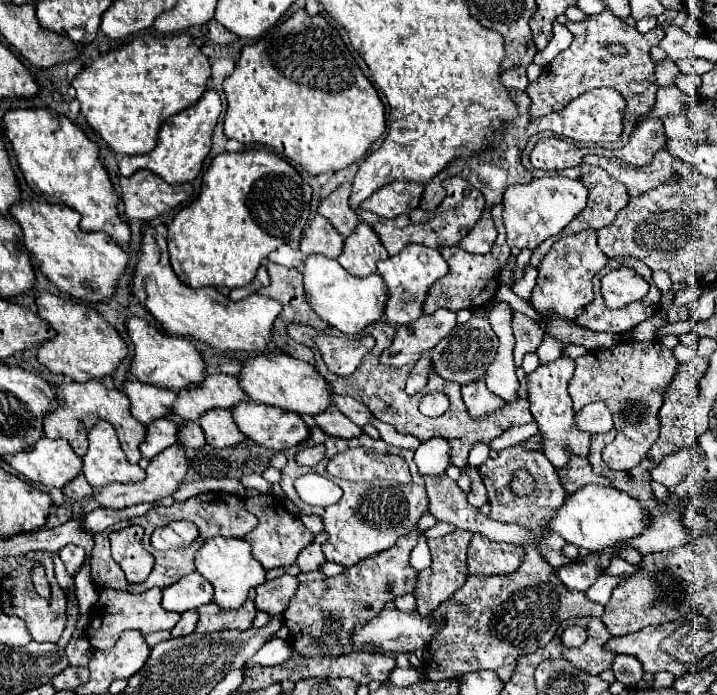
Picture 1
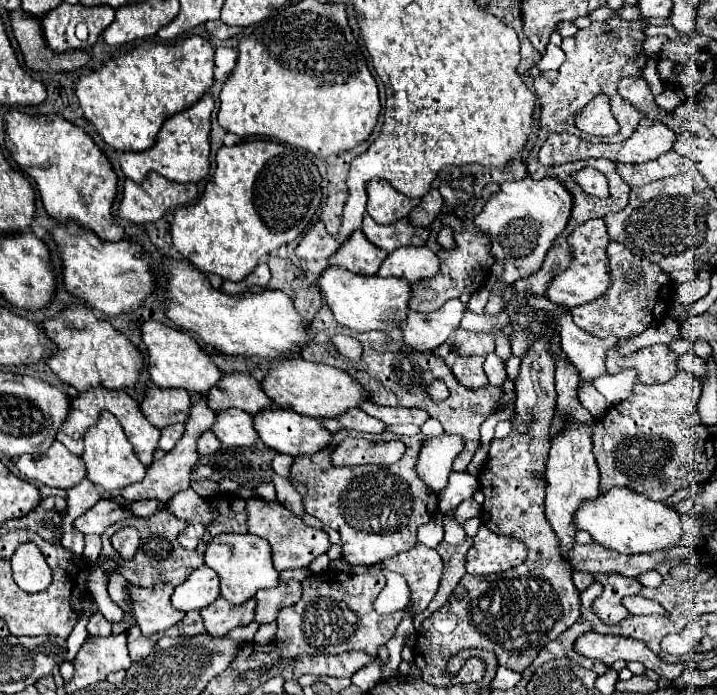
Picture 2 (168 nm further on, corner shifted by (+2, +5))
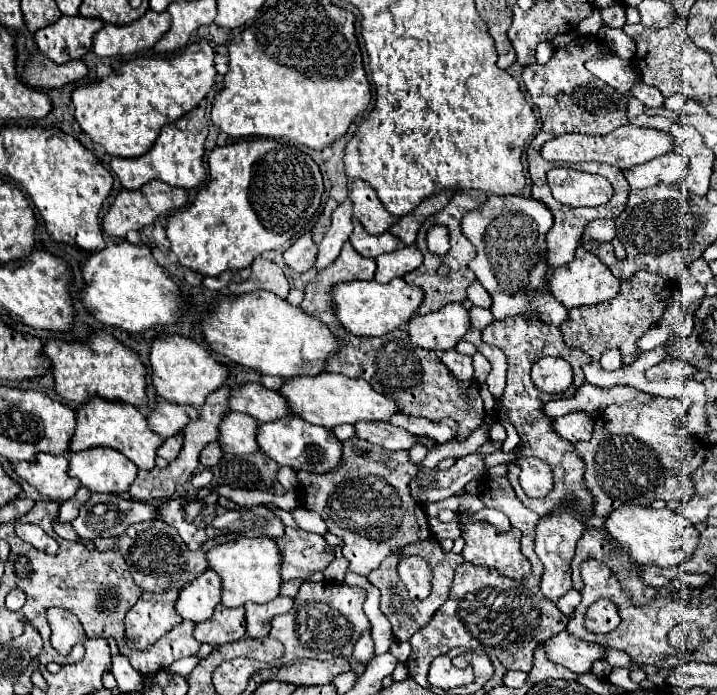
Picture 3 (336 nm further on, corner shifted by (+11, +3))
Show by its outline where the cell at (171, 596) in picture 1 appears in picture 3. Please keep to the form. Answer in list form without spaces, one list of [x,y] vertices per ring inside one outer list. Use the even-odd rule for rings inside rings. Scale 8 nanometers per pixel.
[[[206,570],[196,582],[190,582],[184,590],[180,590],[176,610],[184,620],[204,622],[212,618],[214,608],[220,604],[222,582],[214,570]]]

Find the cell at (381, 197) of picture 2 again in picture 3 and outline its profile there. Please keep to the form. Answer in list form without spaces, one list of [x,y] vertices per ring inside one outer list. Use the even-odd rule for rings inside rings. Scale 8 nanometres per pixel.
[[[364,180],[350,182],[350,200],[352,200],[352,214],[360,220],[368,234],[384,234],[390,230],[392,224],[398,222],[396,216],[388,214],[382,202],[376,198],[372,186]]]

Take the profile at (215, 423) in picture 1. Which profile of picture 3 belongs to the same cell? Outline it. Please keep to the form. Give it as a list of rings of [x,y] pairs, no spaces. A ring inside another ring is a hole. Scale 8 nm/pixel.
[[[230,412],[220,424],[220,446],[226,454],[254,454],[258,450],[256,432],[260,422],[242,412]]]

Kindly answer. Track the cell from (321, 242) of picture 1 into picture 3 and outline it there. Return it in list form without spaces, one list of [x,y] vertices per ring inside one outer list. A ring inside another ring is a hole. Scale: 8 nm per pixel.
[[[306,232],[302,234],[286,252],[284,252],[284,262],[294,270],[294,272],[306,272],[314,266],[318,246],[312,242],[312,234]]]

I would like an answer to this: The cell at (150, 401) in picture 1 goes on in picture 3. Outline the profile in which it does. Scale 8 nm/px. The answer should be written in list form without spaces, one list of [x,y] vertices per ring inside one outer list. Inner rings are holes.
[[[160,400],[156,410],[152,412],[152,416],[148,418],[148,426],[162,438],[170,438],[170,436],[184,432],[184,426],[188,426],[188,422],[192,422],[196,418],[198,418],[196,408]]]

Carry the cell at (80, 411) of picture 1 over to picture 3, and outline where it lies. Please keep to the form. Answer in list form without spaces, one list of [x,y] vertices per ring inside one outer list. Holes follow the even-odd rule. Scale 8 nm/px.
[[[90,398],[76,414],[76,430],[72,436],[72,450],[80,452],[96,446],[108,446],[122,452],[128,460],[132,460],[140,470],[152,470],[156,466],[156,450],[162,446],[162,438],[154,434],[146,422],[146,418],[138,412],[136,406],[124,402],[110,402],[104,398]]]

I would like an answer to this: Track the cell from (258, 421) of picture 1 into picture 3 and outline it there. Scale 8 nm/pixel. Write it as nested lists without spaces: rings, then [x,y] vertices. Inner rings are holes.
[[[286,416],[276,422],[260,424],[258,430],[258,444],[264,454],[268,454],[272,460],[276,460],[280,466],[290,466],[296,472],[316,472],[326,474],[328,470],[334,470],[342,462],[342,442],[334,436],[332,430],[322,426],[312,426],[310,422],[304,422],[296,416]]]

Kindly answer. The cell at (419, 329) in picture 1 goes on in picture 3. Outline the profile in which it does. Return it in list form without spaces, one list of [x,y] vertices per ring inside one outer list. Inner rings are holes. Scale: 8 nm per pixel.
[[[462,304],[444,306],[428,316],[414,316],[406,332],[410,340],[426,350],[442,352],[454,348],[470,330],[470,314]]]

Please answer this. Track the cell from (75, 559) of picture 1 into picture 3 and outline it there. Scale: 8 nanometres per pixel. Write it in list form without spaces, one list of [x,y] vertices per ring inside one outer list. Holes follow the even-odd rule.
[[[80,486],[78,492],[76,492],[70,500],[66,500],[66,502],[60,504],[60,512],[58,512],[58,518],[56,518],[56,520],[58,520],[58,522],[72,522],[72,520],[78,516],[80,506],[82,506],[88,498],[90,498],[88,488]]]

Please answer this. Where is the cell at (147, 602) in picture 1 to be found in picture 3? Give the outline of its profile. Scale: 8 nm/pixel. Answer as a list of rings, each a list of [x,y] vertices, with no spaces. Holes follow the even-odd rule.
[[[166,590],[162,594],[152,594],[152,592],[142,592],[140,600],[132,606],[132,610],[126,616],[126,644],[134,650],[146,650],[150,648],[160,636],[164,636],[170,628],[182,622],[182,618],[176,614],[176,598],[178,590]]]

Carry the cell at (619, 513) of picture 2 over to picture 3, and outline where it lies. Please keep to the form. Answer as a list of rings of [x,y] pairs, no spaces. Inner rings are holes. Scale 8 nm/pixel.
[[[620,506],[608,516],[606,530],[612,534],[614,542],[620,544],[622,550],[630,554],[632,560],[644,566],[660,568],[680,566],[692,558],[700,542],[700,532],[696,530],[696,526],[668,508],[654,510],[646,506]]]

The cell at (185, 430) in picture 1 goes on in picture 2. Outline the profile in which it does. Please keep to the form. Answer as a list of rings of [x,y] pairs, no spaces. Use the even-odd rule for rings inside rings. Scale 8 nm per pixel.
[[[211,430],[209,432],[203,432],[199,436],[199,440],[197,440],[197,452],[199,454],[213,454],[219,448],[221,448],[221,444],[219,444],[219,440],[215,438],[215,434]]]

